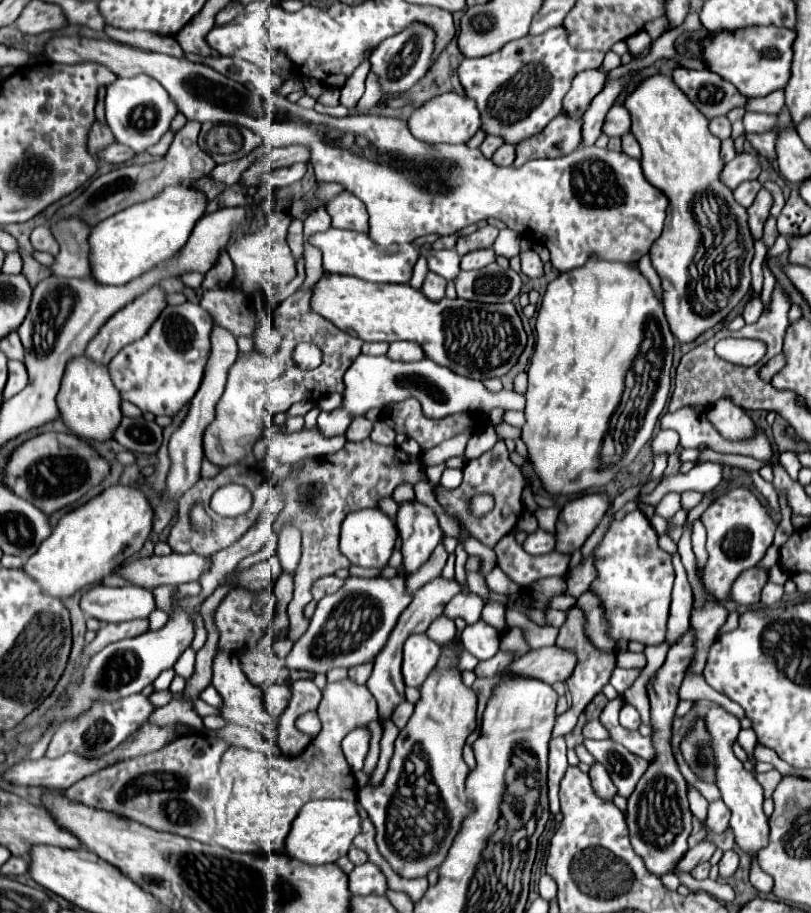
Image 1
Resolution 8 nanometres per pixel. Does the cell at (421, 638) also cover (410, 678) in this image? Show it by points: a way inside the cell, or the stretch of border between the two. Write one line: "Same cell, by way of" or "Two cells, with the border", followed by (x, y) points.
Same cell, by way of (407, 669)

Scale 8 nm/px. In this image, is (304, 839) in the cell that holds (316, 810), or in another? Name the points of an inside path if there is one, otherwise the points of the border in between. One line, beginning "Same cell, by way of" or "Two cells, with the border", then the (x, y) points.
Same cell, by way of (308, 825)

